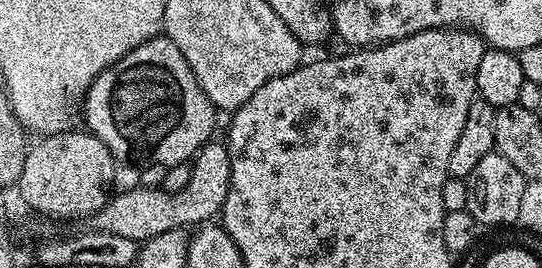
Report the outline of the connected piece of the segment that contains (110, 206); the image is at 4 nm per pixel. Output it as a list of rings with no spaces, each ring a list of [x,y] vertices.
[[[208,142],[199,149],[191,164],[189,183],[185,190],[164,192],[162,187],[134,186],[124,192],[116,191],[108,199],[107,205],[90,217],[90,227],[142,242],[153,239],[157,234],[165,234],[165,230],[190,229],[191,224],[203,226],[214,221],[222,213],[223,203],[229,194],[231,173],[231,154],[226,143],[215,143]]]

